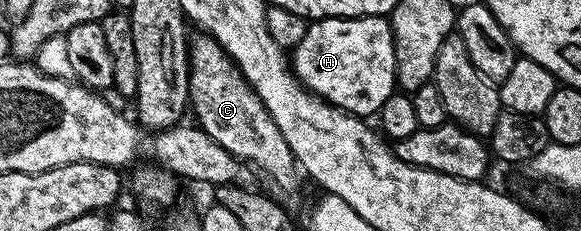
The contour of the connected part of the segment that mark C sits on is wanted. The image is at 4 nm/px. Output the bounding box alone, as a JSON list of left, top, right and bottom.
[188,32,300,194]

